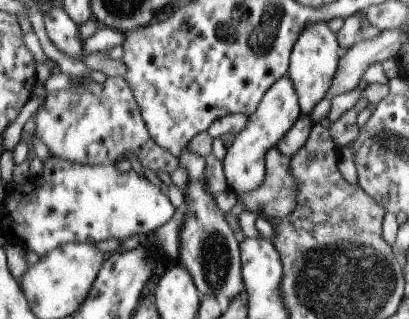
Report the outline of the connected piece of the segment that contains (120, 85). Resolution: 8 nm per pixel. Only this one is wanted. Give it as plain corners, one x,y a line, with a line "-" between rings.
106,76
99,94
93,94
87,89
49,91
35,113
34,132
32,138
40,140
48,149
49,156
61,161
73,161
79,165
115,164
125,158
124,152
136,156
141,166
153,172
170,174
178,166
177,159
167,151
159,148
151,140
144,122
141,120
139,109
131,94
131,89
121,77

